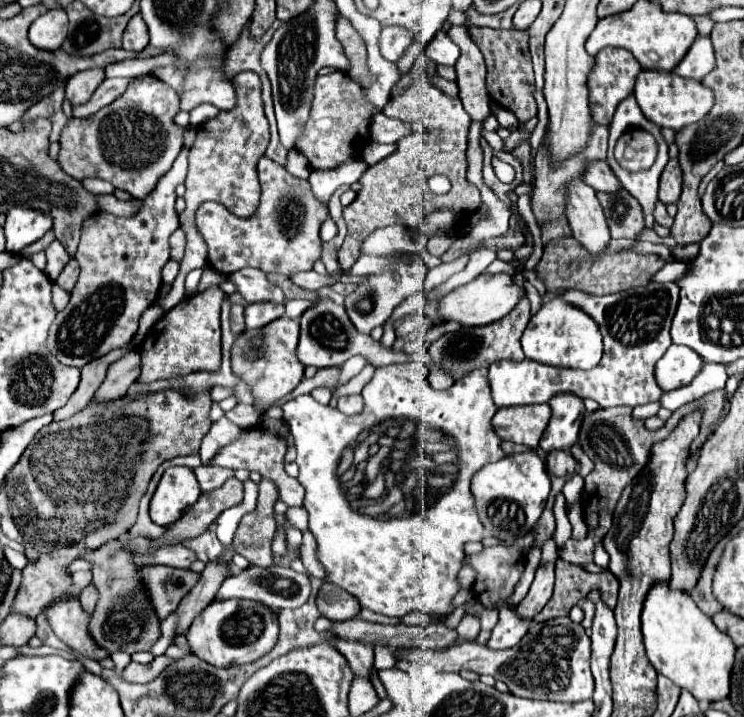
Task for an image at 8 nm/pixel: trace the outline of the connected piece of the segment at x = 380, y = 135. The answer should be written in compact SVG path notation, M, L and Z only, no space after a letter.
M383 113L376 114L370 124L371 140L378 143L393 144L410 133L420 131L422 131L420 123L404 123L400 120L389 118Z

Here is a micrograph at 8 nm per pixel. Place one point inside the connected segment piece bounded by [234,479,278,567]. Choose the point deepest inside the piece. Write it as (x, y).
(253, 538)

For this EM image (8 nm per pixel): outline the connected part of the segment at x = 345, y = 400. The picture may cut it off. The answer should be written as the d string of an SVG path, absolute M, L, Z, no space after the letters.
M350 395L350 397L340 397L338 399L338 409L344 415L356 415L356 413L362 411L362 407L364 407L362 395Z

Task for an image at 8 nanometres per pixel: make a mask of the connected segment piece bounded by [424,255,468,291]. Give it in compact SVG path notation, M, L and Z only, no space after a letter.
M460 255L460 257L458 257L456 261L452 261L452 263L442 263L442 265L434 267L434 269L430 269L430 271L428 271L428 277L426 277L426 283L424 283L424 291L430 291L432 287L444 283L450 275L462 271L462 269L466 267L466 263L468 263L468 255Z

